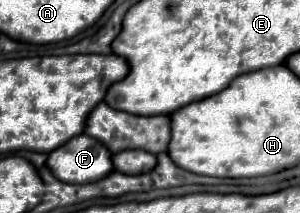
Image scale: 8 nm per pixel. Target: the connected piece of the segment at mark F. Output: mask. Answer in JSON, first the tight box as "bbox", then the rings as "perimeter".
{"bbox":[45,135,113,183],"perimeter":[[[79,135],[79,139],[71,139],[67,147],[51,151],[45,165],[63,183],[93,183],[113,171],[107,147],[89,135]]]}

